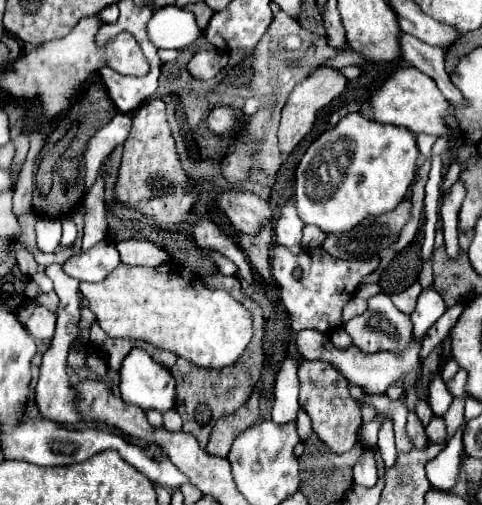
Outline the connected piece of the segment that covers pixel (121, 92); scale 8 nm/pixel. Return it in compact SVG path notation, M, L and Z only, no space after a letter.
M158 53L154 57L150 57L150 63L152 63L150 73L144 77L120 75L114 69L110 69L108 65L100 67L100 77L120 113L130 113L130 111L138 109L158 89L158 81L162 75L162 69L160 69L162 61L158 57Z

